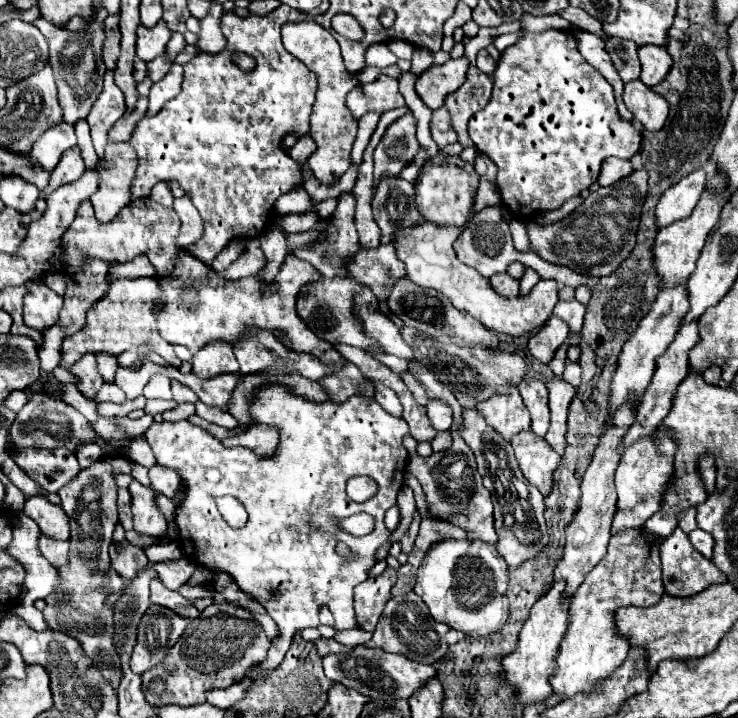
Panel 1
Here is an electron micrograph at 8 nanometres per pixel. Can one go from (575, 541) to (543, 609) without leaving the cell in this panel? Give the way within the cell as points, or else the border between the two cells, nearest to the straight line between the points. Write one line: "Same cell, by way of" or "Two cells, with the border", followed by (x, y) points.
Two cells, with the border (550, 585), (554, 585), (556, 584), (556, 582), (565, 580), (566, 594), (567, 597), (570, 598)

